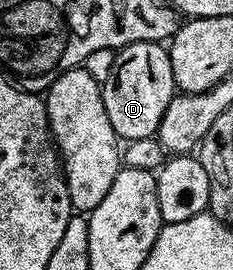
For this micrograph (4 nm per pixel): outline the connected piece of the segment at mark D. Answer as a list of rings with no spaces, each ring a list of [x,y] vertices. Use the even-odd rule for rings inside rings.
[[[134,43],[118,48],[111,71],[101,86],[105,111],[115,135],[128,142],[152,138],[177,89],[168,48],[163,43]]]

